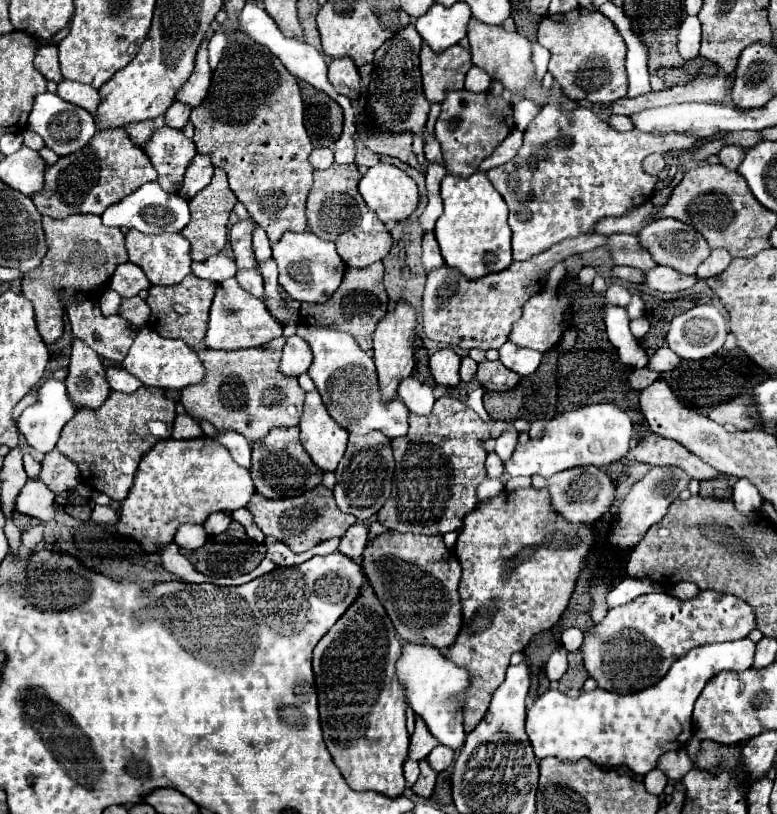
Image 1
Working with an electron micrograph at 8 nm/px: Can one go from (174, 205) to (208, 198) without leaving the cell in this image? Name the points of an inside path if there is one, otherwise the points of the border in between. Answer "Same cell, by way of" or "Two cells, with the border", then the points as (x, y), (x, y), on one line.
Two cells, with the border (180, 233), (180, 230), (182, 230), (182, 228), (185, 228), (188, 225), (188, 222), (190, 222), (191, 220), (188, 201)

